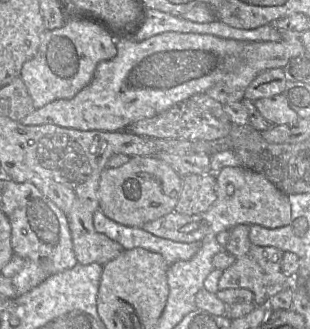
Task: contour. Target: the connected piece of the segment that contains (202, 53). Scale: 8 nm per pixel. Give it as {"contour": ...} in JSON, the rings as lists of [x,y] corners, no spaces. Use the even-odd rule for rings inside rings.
{"contour":[[[165,32],[143,41],[116,40],[116,56],[99,63],[92,81],[75,97],[55,100],[19,122],[27,126],[52,124],[79,131],[123,132],[137,121],[153,118],[194,95],[205,94],[240,65],[247,42],[178,32]]]}

